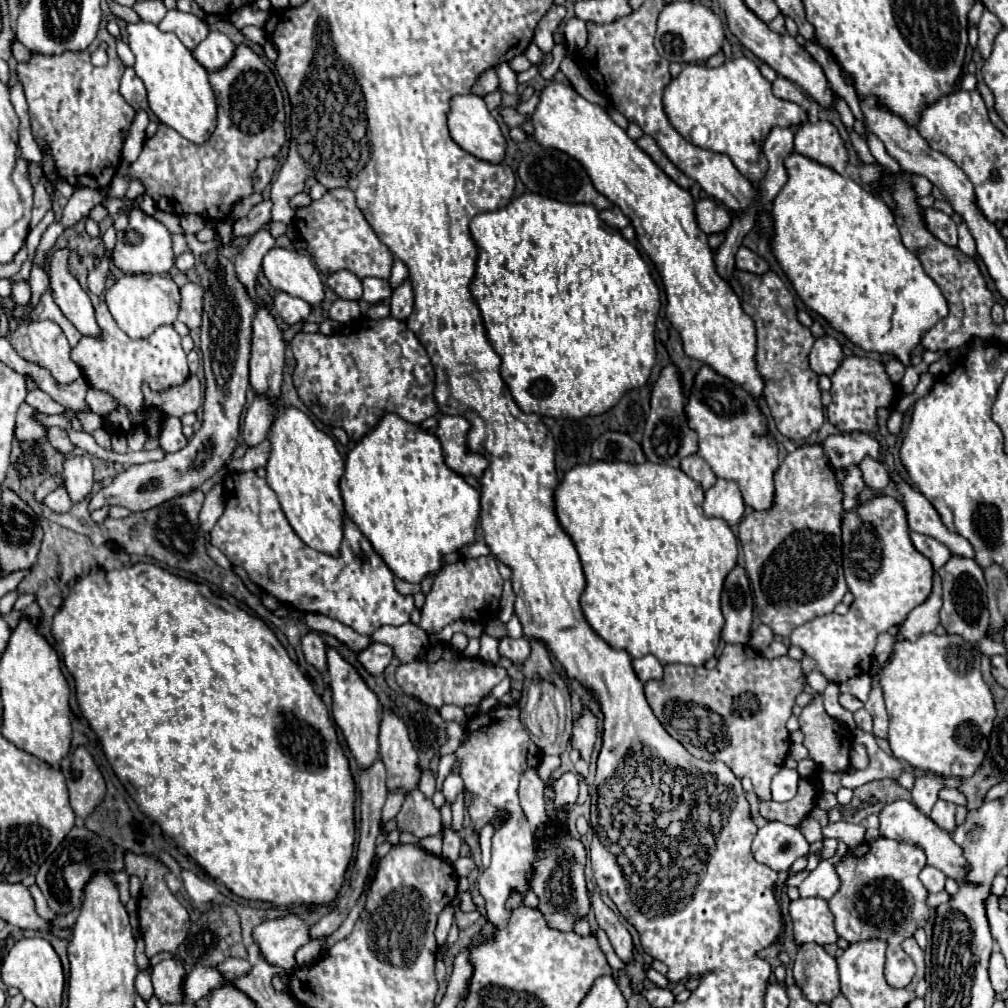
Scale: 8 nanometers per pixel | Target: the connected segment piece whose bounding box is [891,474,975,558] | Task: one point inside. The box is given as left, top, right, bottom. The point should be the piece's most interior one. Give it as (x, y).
(923, 518)

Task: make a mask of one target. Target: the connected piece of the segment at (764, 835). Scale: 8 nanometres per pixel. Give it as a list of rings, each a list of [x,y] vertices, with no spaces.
[[[767,822],[753,840],[753,856],[771,870],[789,870],[791,864],[809,852],[809,842],[799,828],[783,822]]]

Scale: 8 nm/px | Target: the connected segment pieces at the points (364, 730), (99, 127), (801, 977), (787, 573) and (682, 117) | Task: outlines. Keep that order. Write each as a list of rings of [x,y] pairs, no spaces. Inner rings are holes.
[[[327,648],[327,670],[331,680],[331,692],[333,692],[333,718],[341,728],[351,754],[355,756],[357,768],[367,770],[379,756],[379,744],[377,744],[379,724],[381,724],[379,700],[375,692],[371,692],[367,684],[361,680],[357,670],[351,664],[347,664],[333,648]]]
[[[107,22],[101,24],[95,44],[89,46],[85,52],[65,52],[61,56],[33,54],[33,58],[27,64],[17,66],[17,76],[25,88],[31,128],[33,128],[33,136],[35,136],[37,144],[41,148],[45,148],[45,144],[51,146],[51,154],[57,164],[57,174],[63,180],[67,180],[73,186],[87,186],[87,188],[95,188],[95,190],[101,190],[107,184],[111,184],[111,180],[117,172],[117,166],[121,162],[123,136],[127,134],[127,130],[135,118],[135,110],[119,94],[119,80],[125,72],[125,66],[117,56],[115,38],[105,30],[105,26],[107,26]],[[101,42],[107,44],[109,64],[103,68],[97,68],[91,64],[91,52]]]
[[[803,944],[795,958],[795,984],[813,1004],[831,1002],[839,994],[837,962],[819,944]]]
[[[819,444],[799,446],[795,452],[787,454],[775,472],[775,504],[767,510],[755,510],[743,516],[739,524],[739,542],[745,554],[745,570],[751,580],[759,620],[767,624],[775,636],[787,638],[793,628],[817,616],[831,614],[847,592],[841,568],[841,502],[843,492],[823,448]]]
[[[733,58],[717,68],[703,64],[685,64],[679,76],[663,92],[663,108],[671,126],[688,142],[713,152],[727,154],[735,168],[749,178],[751,166],[759,164],[761,140],[773,126],[793,126],[807,122],[805,112],[771,92],[759,68],[749,58]]]

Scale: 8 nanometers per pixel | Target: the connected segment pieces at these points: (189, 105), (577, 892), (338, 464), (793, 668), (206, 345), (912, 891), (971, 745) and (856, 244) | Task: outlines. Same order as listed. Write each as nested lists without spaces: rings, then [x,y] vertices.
[[[149,22],[127,24],[127,44],[135,54],[133,68],[147,88],[147,100],[153,114],[195,144],[209,140],[217,124],[217,104],[205,68],[193,58],[193,54],[175,34],[161,32]]]
[[[565,826],[555,834],[555,838],[541,840],[535,848],[535,880],[531,880],[531,890],[539,898],[537,910],[543,912],[547,926],[559,932],[573,932],[575,920],[587,918],[591,902],[585,886],[585,848]]]
[[[291,406],[273,420],[267,440],[271,442],[265,466],[267,484],[277,494],[291,528],[309,548],[337,556],[343,540],[343,498],[339,494],[339,478],[343,476],[345,464],[333,438],[319,430],[305,412]]]
[[[727,644],[713,670],[685,664],[667,664],[663,670],[663,680],[649,680],[645,684],[647,702],[663,728],[695,758],[725,762],[737,778],[747,776],[753,780],[755,794],[761,800],[771,800],[771,778],[779,772],[789,752],[789,732],[785,722],[795,706],[795,696],[803,692],[805,686],[801,662],[791,660],[789,656],[767,660],[747,644]]]
[[[211,252],[205,260],[205,272],[201,276],[201,286],[205,288],[205,310],[201,324],[201,352],[205,366],[205,404],[203,404],[203,424],[195,430],[187,448],[167,454],[161,462],[147,462],[131,466],[121,472],[109,486],[95,492],[89,500],[89,510],[103,506],[125,506],[131,512],[149,510],[165,500],[179,494],[187,494],[199,488],[215,472],[219,472],[231,458],[237,438],[239,420],[243,406],[247,402],[249,388],[249,350],[251,350],[251,320],[255,316],[255,302],[249,292],[233,274],[233,262],[219,252]]]
[[[879,838],[873,844],[861,844],[853,850],[849,850],[841,862],[837,864],[837,874],[841,878],[841,888],[837,890],[837,894],[829,900],[829,908],[831,914],[835,918],[835,932],[839,938],[845,938],[847,942],[859,942],[859,940],[885,940],[889,942],[887,948],[887,962],[885,962],[885,980],[889,986],[893,988],[903,988],[903,978],[895,978],[895,952],[899,948],[899,944],[913,936],[913,932],[921,926],[925,926],[927,918],[929,918],[929,906],[925,904],[927,898],[927,890],[919,880],[919,872],[925,866],[925,854],[913,846],[913,844],[903,844],[903,842],[895,842],[895,840],[887,840],[887,838]]]
[[[923,634],[919,640],[897,640],[889,662],[881,668],[879,684],[889,714],[889,746],[897,760],[945,776],[973,776],[989,748],[995,706],[987,684],[981,678],[981,652],[961,636]]]
[[[797,152],[785,158],[785,168],[789,178],[771,206],[773,238],[769,244],[795,292],[805,306],[821,314],[853,344],[869,352],[895,356],[907,366],[909,354],[919,344],[921,334],[949,314],[939,286],[925,274],[919,258],[903,246],[893,214],[879,196]]]

